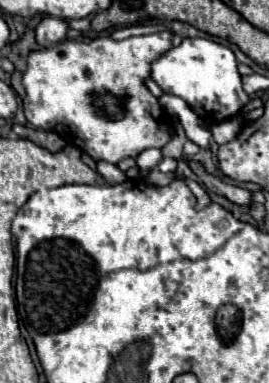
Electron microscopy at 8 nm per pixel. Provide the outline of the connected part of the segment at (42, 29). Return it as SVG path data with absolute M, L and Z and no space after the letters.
M43 17L41 23L37 25L37 31L35 31L35 37L37 37L37 43L47 47L51 43L59 43L67 37L67 21L63 19L57 19L57 17Z

